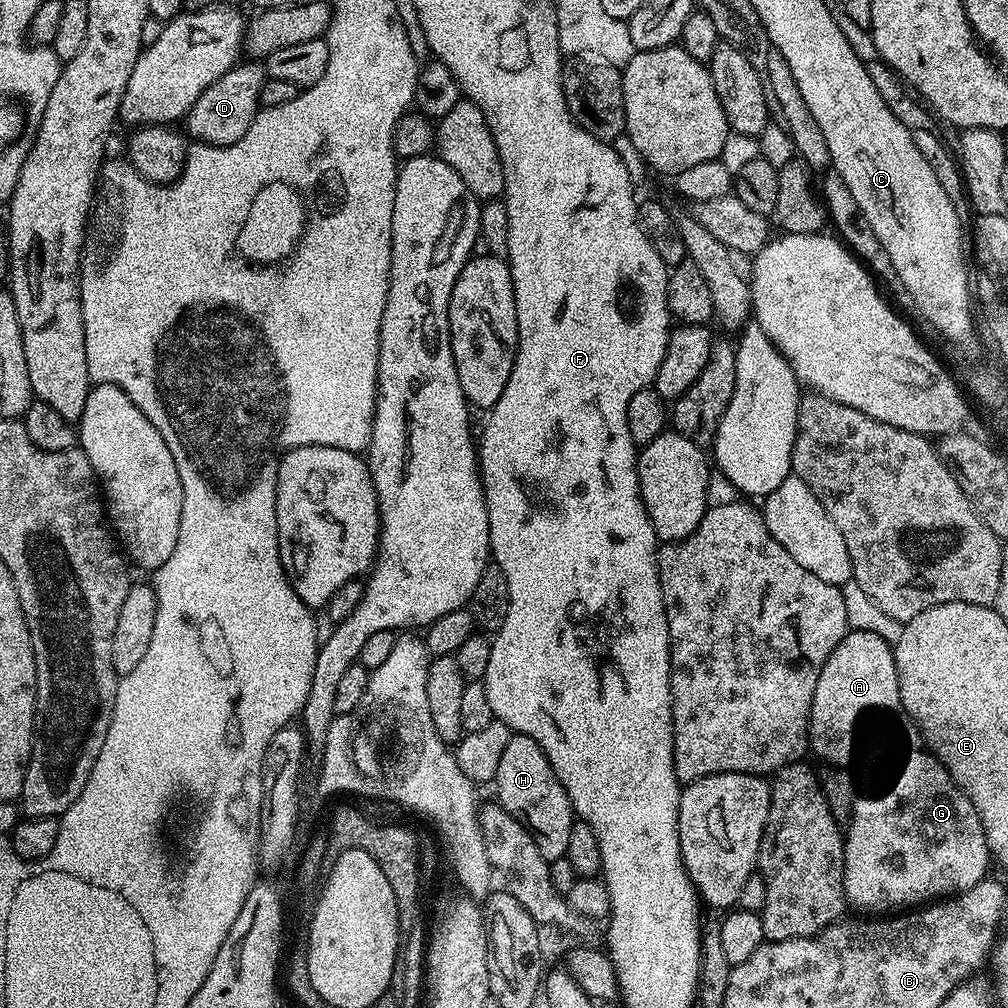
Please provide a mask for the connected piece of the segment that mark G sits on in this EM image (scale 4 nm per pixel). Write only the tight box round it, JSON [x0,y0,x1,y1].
[844,751,990,914]

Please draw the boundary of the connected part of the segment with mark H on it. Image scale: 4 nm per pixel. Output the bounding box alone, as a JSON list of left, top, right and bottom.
[494,734,574,861]

